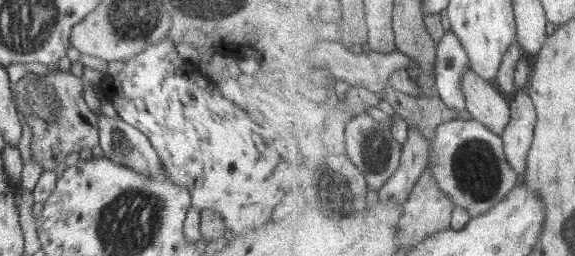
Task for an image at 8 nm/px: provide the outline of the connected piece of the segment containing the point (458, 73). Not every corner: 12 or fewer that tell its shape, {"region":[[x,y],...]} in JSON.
{"region":[[452,29],[439,44],[438,92],[460,111],[468,110],[463,78],[471,55]]}

